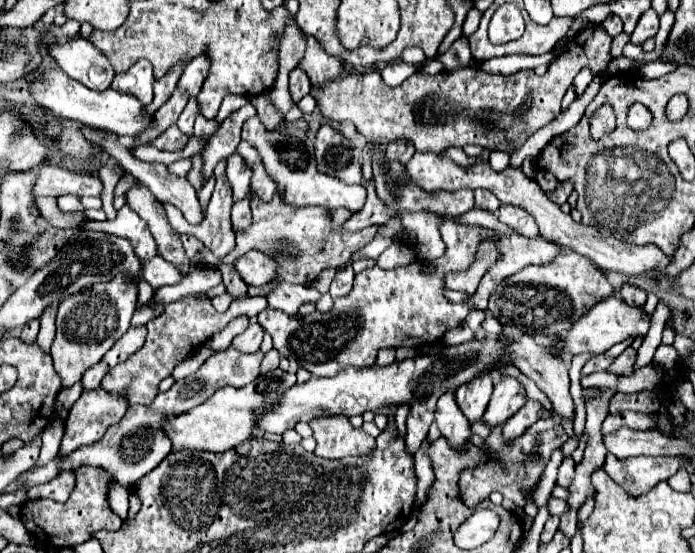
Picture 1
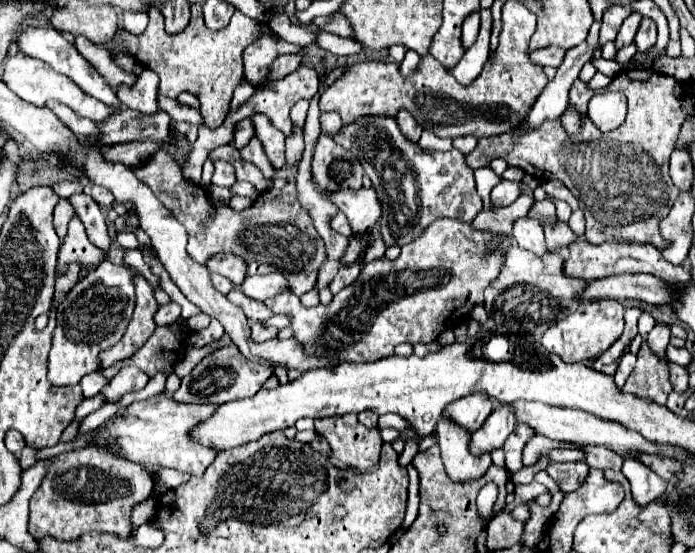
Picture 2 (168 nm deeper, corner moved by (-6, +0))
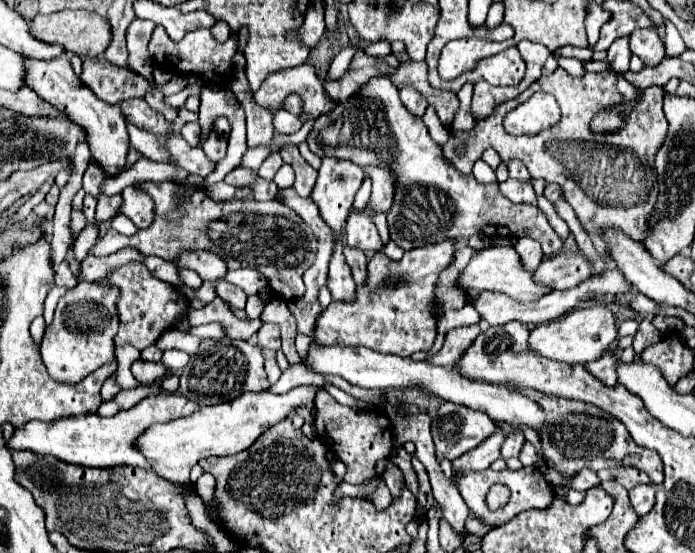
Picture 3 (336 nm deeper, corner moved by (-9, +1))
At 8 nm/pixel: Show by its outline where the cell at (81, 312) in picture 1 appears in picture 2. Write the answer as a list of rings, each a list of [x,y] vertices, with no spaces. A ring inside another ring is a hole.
[[[103,262],[95,272],[89,272],[83,280],[77,282],[77,286],[67,294],[63,304],[57,310],[57,328],[53,332],[53,346],[49,352],[49,374],[47,378],[55,386],[73,386],[79,384],[79,380],[85,374],[91,374],[99,370],[99,352],[115,346],[123,332],[127,330],[127,324],[131,322],[133,310],[135,310],[135,284],[133,280],[139,276],[139,272],[133,266],[127,264],[113,264]]]

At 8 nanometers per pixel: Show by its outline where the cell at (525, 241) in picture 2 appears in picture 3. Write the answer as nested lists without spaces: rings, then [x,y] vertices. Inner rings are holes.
[[[518,239],[514,249],[520,255],[520,263],[526,271],[534,271],[542,263],[542,249],[538,243],[534,243],[534,239]]]

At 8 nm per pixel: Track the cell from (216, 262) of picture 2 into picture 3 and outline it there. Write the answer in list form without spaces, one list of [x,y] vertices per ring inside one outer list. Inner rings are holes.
[[[182,251],[174,265],[196,271],[204,281],[218,281],[226,273],[226,263],[210,251]]]

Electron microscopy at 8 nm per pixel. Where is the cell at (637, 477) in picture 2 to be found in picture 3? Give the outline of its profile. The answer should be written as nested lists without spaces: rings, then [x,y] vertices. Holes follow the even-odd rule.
[[[638,485],[628,491],[628,497],[630,497],[630,503],[632,503],[636,515],[642,517],[642,515],[650,513],[654,507],[654,485]]]

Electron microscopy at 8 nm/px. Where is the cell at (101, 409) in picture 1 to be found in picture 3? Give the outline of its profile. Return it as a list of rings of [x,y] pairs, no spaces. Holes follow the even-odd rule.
[[[134,361],[132,363],[132,375],[138,383],[154,383],[160,377],[168,373],[168,367],[164,363],[148,363],[148,361]]]

